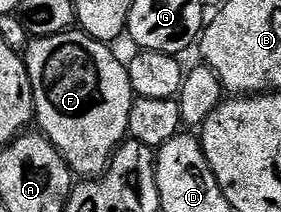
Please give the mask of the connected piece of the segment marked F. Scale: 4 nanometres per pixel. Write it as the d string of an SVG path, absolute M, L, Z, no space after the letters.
M74 28L55 36L32 39L23 54L31 80L36 125L41 125L38 126L40 133L62 154L74 175L85 180L92 180L108 170L114 150L126 141L135 101L126 63L120 62L109 50L112 49L106 43Z

